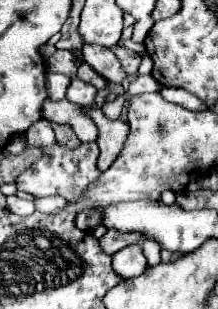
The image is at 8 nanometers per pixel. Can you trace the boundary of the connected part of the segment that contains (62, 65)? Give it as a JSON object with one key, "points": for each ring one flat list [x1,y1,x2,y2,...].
{"points":[[56,50,46,60,46,64,48,64,50,72,60,72,60,74,70,76,70,78,74,78,76,70,78,70,78,60,76,60,74,52,70,52,70,50]]}

